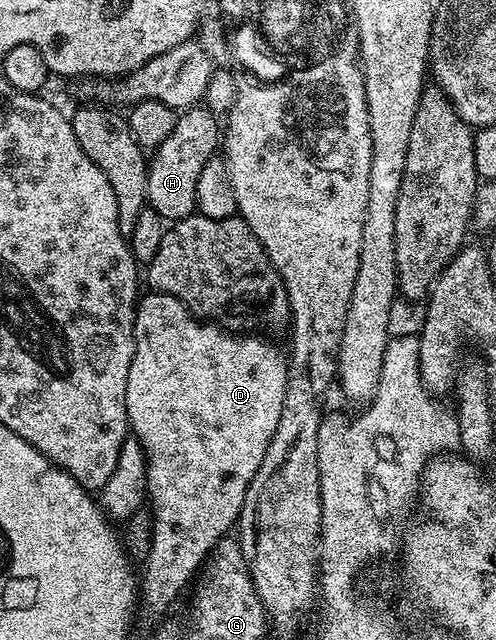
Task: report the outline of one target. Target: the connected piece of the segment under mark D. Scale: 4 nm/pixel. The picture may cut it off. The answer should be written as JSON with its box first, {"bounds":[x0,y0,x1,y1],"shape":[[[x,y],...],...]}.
{"bounds":[126,291,288,616],"shape":[[[147,291],[139,299],[134,310],[134,353],[132,366],[128,366],[128,386],[126,387],[126,422],[129,431],[140,442],[146,455],[146,494],[148,508],[154,517],[152,526],[152,546],[147,554],[144,567],[146,573],[140,576],[140,612],[146,616],[162,616],[174,604],[174,599],[186,588],[190,579],[199,575],[200,569],[207,563],[208,557],[216,545],[227,535],[226,532],[238,523],[238,515],[242,512],[244,498],[248,494],[248,486],[260,470],[260,462],[264,462],[264,454],[268,454],[268,442],[272,442],[272,434],[276,434],[276,425],[280,422],[280,410],[284,410],[284,394],[286,393],[286,365],[288,356],[262,334],[235,334],[225,328],[219,328],[213,322],[198,319],[178,301],[175,296],[166,292]]]}

